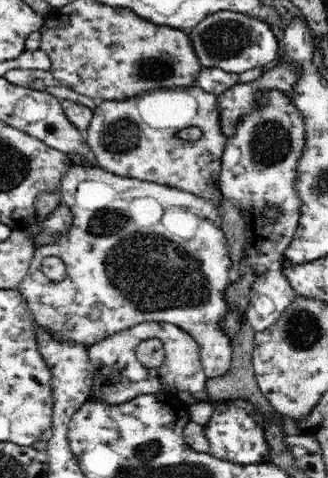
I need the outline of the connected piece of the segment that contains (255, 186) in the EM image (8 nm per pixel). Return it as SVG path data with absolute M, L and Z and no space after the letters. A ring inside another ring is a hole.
M264 89L256 91L254 107L234 123L234 131L227 139L222 157L222 171L219 188L222 197L230 201L239 213L242 213L245 233L243 241L243 261L253 273L253 280L247 291L246 318L256 332L266 331L275 320L290 307L292 299L297 296L284 274L285 251L293 241L299 223L299 199L294 189L294 179L299 157L302 154L305 139L305 124L302 114L294 106L293 100L281 89ZM275 209L277 216L271 220L268 211Z

